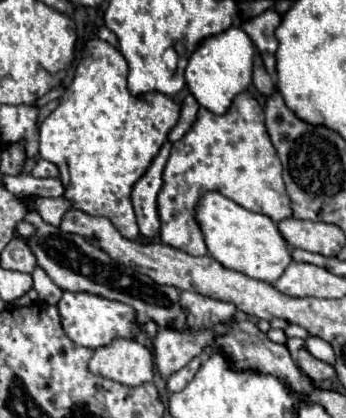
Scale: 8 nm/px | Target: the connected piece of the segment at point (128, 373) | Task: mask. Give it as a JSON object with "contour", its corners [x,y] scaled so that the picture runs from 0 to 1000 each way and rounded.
{"contour":[[[332,811],[321,825],[269,840],[269,854],[257,864],[257,888],[269,897],[292,897],[303,907],[338,911],[367,926],[402,926],[413,916],[442,911],[442,849],[425,830],[402,825],[390,811]]]}

